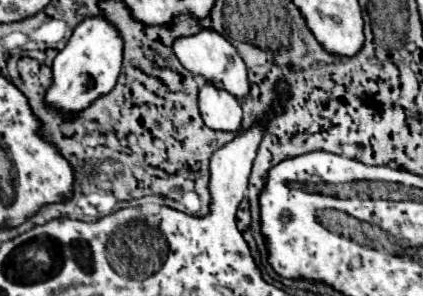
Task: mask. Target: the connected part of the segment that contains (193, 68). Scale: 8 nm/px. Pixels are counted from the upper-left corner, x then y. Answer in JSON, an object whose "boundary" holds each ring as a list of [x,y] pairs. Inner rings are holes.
{"boundary":[[[200,29],[196,35],[190,37],[178,37],[174,41],[174,53],[178,57],[178,61],[194,75],[202,75],[204,79],[212,81],[216,87],[226,89],[228,93],[232,93],[234,97],[242,99],[244,95],[248,95],[248,75],[246,75],[246,65],[244,61],[238,57],[234,45],[230,41],[226,41],[220,33],[216,33],[214,29]]]}

